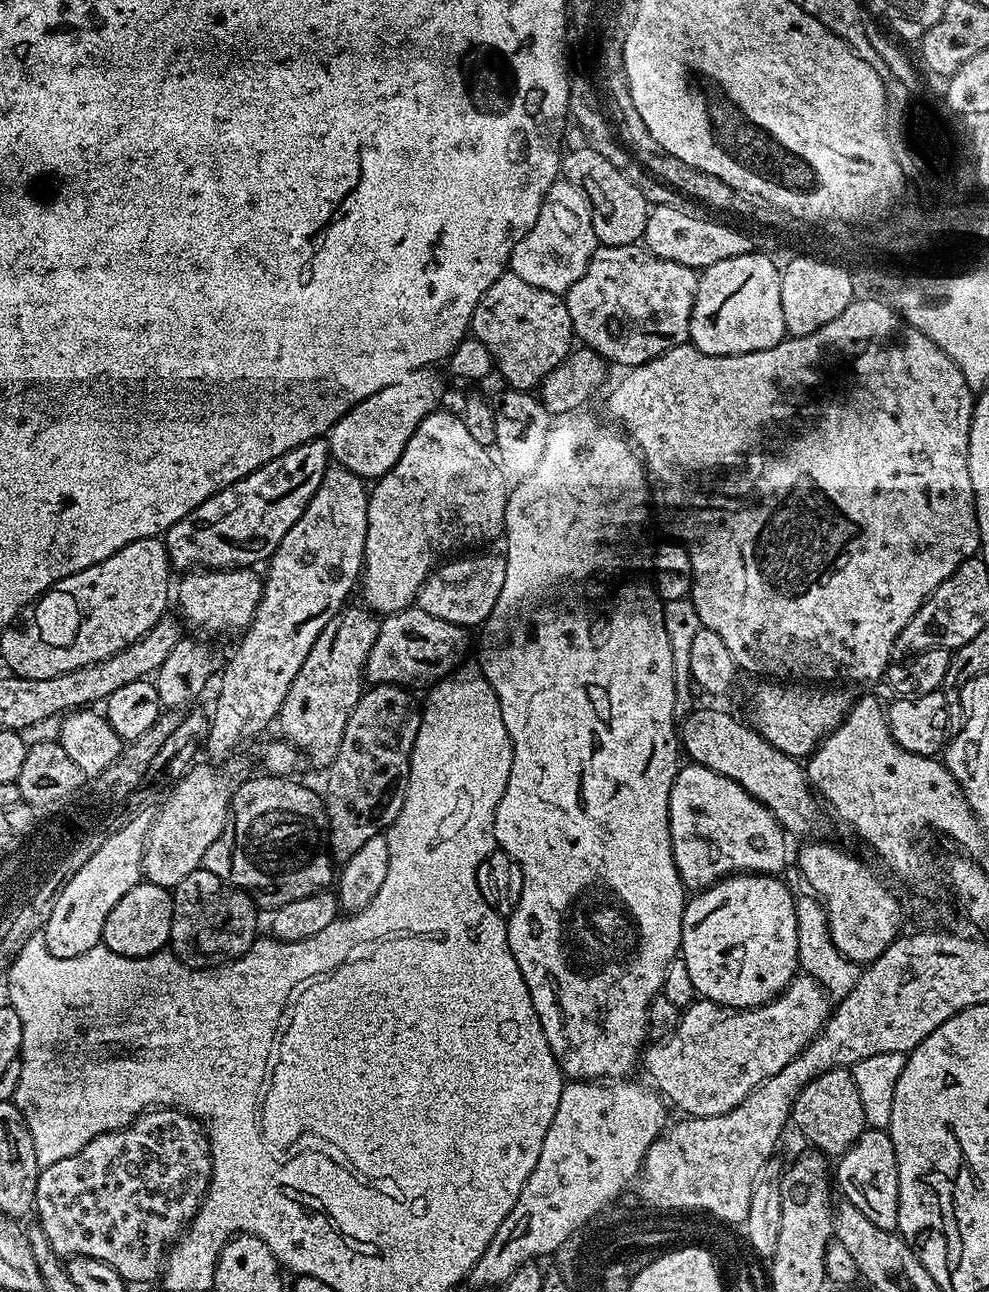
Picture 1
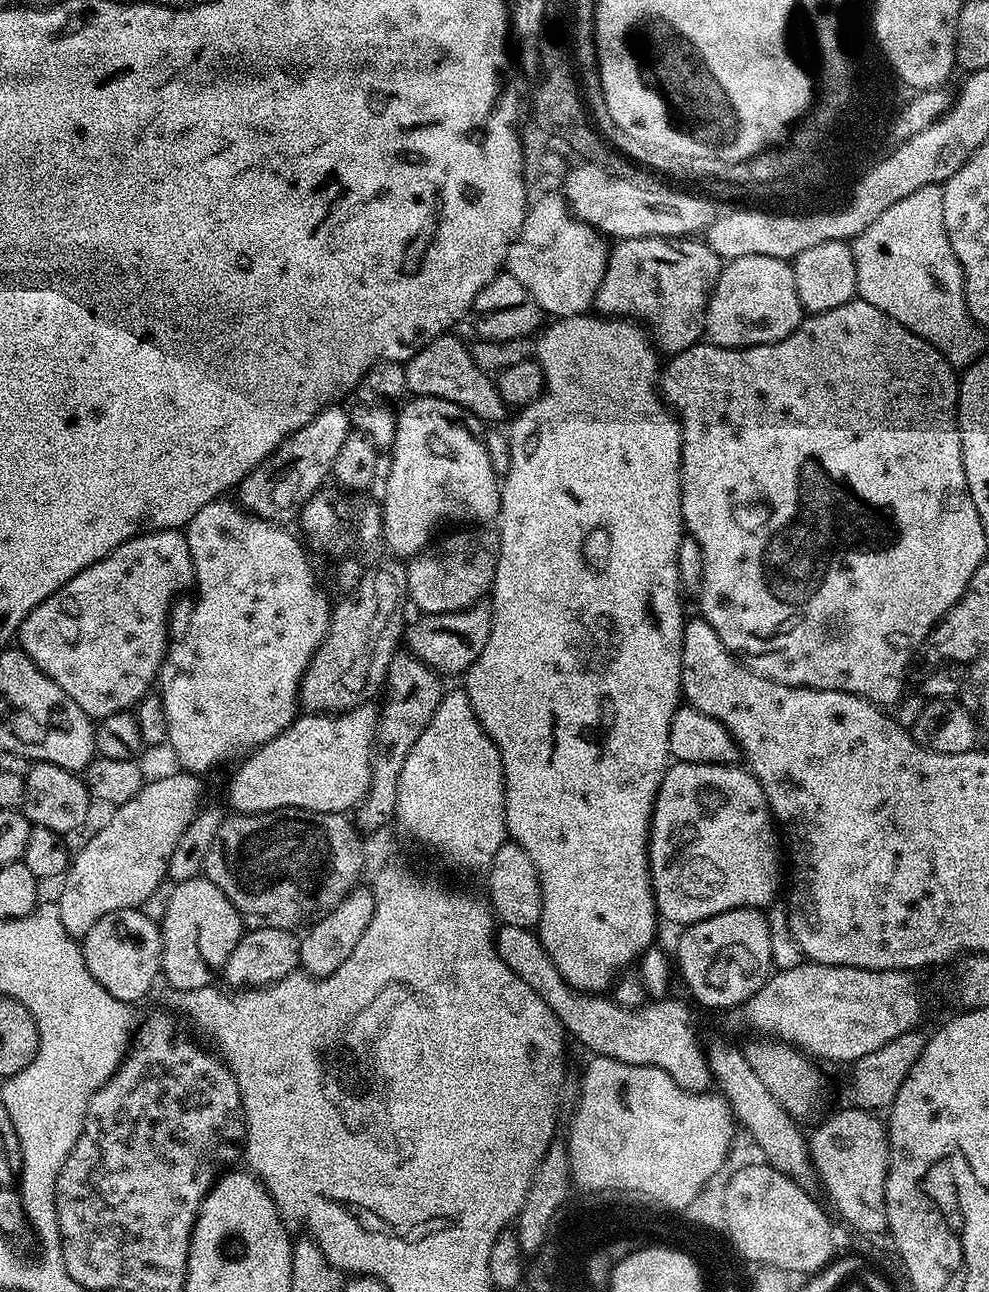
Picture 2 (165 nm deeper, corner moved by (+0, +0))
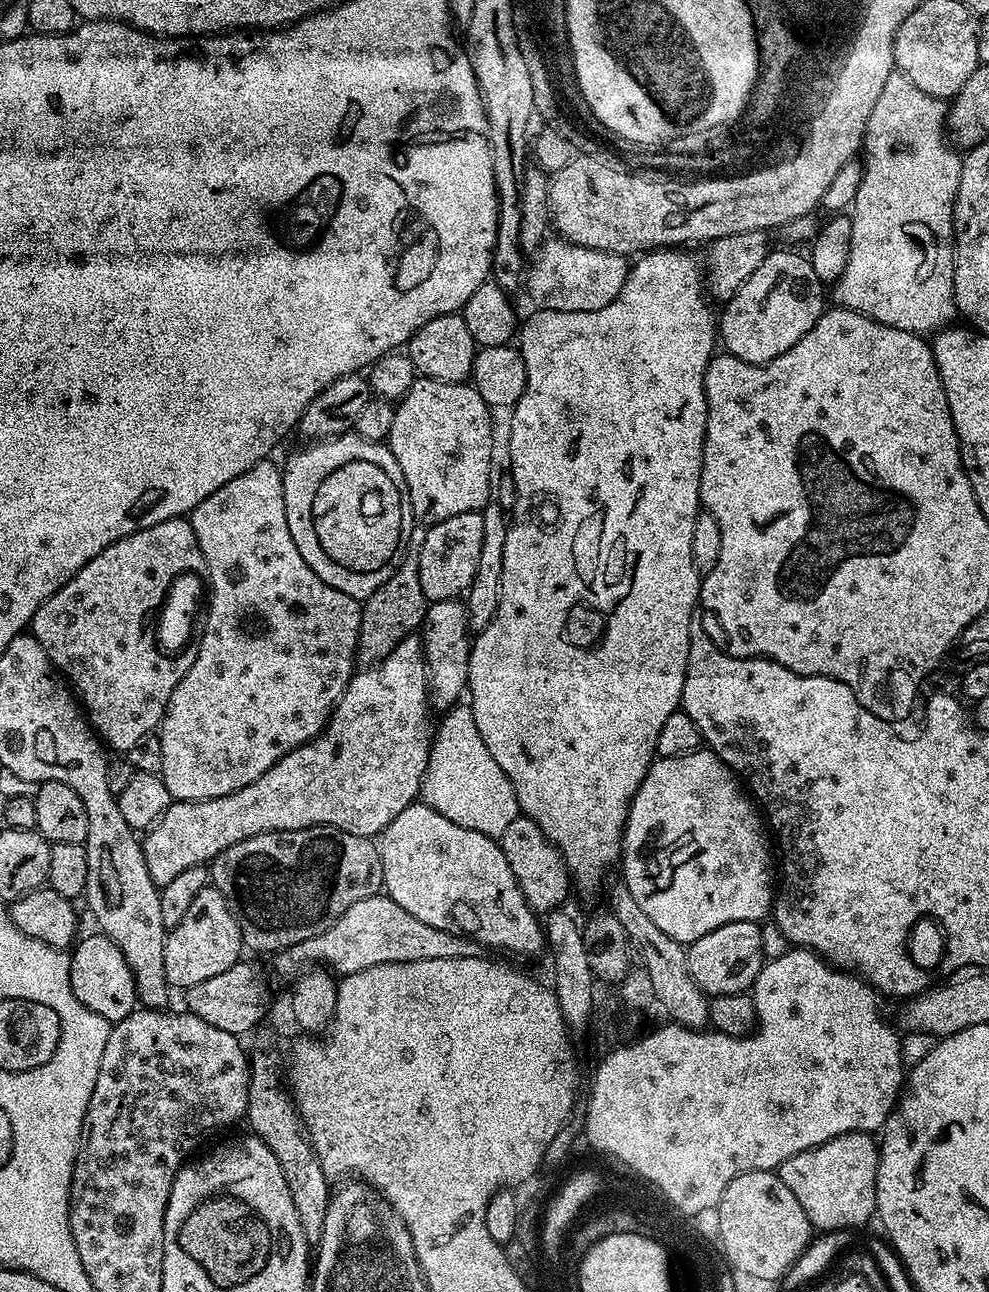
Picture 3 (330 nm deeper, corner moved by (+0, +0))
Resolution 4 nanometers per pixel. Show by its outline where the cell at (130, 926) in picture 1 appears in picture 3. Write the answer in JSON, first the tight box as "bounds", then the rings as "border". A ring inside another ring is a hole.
{"bounds":[70,935,137,1022],"border":[[[95,935],[86,937],[84,941],[81,939],[71,949],[70,986],[74,990],[74,998],[78,998],[78,1002],[82,1002],[86,1010],[106,1018],[109,1022],[115,1022],[137,1011],[134,974],[116,943],[109,936]]]}

